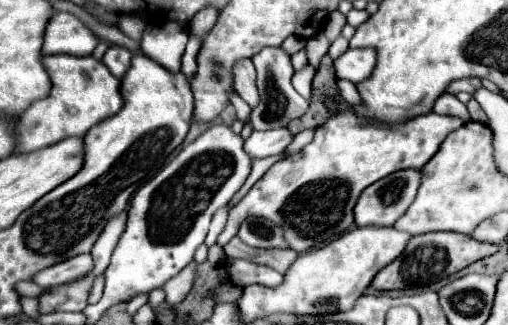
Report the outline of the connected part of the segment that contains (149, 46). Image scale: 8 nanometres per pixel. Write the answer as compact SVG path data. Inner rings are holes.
M166 22L146 28L140 44L140 52L150 60L164 66L168 72L180 70L180 60L188 42L186 26L178 22Z

